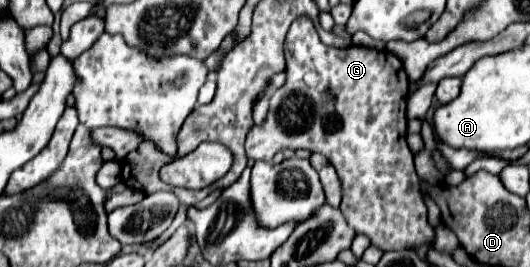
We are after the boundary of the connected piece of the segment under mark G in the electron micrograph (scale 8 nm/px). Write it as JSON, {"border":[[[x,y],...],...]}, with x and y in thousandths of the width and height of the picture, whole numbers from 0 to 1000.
{"border":[[[566,60],[543,112],[540,142],[540,315],[509,367],[506,442],[494,472],[479,472],[464,517],[464,584],[479,607],[509,607],[525,562],[577,554],[611,577],[634,629],[649,742],[642,787],[660,824],[675,876],[691,876],[706,921],[721,936],[789,929],[804,899],[819,899],[819,861],[808,839],[804,764],[796,749],[792,667],[781,637],[781,577],[766,539],[766,367],[770,285],[751,210],[740,195],[713,195],[687,172],[660,172],[638,187],[611,172],[585,67]]]}

